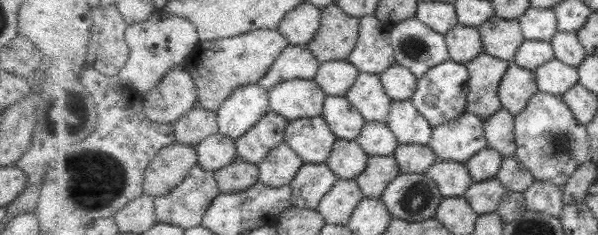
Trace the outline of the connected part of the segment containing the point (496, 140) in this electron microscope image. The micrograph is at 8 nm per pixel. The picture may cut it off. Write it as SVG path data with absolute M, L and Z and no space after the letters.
M502 109L485 121L485 137L489 148L497 150L503 157L515 156L518 150L515 120L514 114Z

